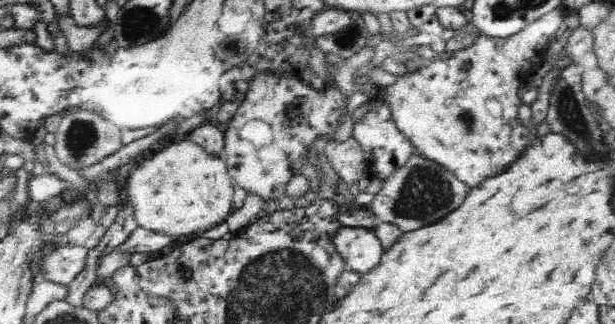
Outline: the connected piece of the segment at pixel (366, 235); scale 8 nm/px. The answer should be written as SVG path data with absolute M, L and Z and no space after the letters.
M342 227L334 243L347 270L361 275L381 263L389 238L389 233L382 229Z

